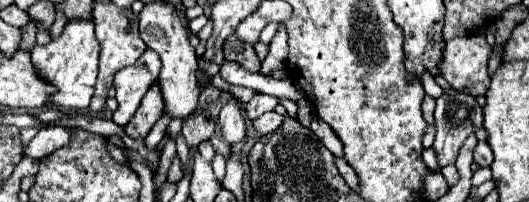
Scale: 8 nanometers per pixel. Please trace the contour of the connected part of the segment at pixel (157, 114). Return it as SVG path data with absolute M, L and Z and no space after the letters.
M155 82L141 100L141 106L133 114L125 132L131 138L145 138L153 124L163 116L163 96L159 96L159 84Z

